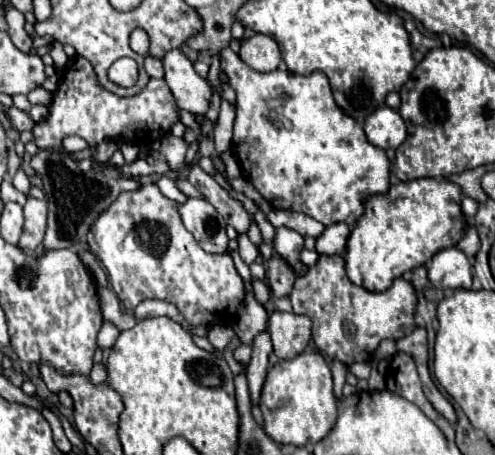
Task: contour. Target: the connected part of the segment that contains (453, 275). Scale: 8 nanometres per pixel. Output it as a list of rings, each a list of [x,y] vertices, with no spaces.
[[[458,247],[438,251],[428,265],[428,279],[438,289],[470,289],[472,267],[468,257]]]

